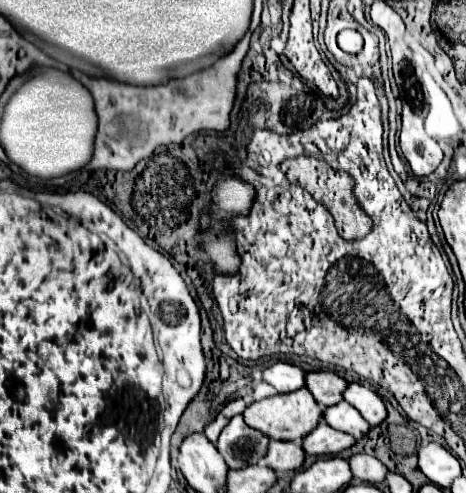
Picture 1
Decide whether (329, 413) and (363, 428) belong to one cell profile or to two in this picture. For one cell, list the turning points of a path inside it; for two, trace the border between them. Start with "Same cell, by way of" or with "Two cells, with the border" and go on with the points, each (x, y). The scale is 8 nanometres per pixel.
Same cell, by way of (347, 422)

